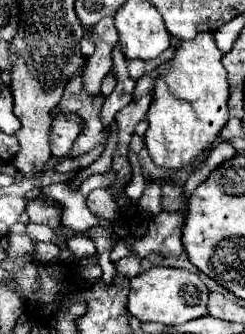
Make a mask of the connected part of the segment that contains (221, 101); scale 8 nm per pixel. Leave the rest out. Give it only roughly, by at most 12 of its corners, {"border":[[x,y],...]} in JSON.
{"border":[[213,32],[179,40],[153,84],[157,166],[189,172],[227,124]]}

